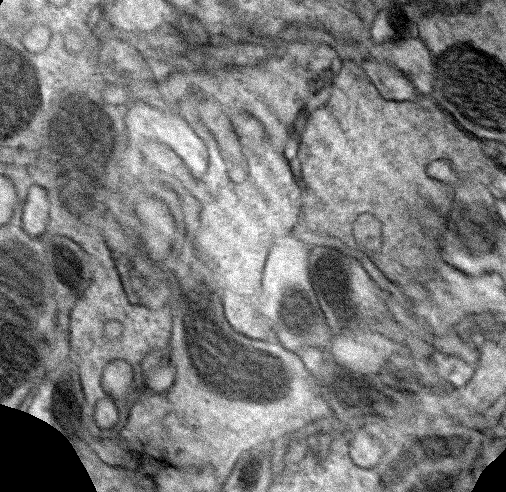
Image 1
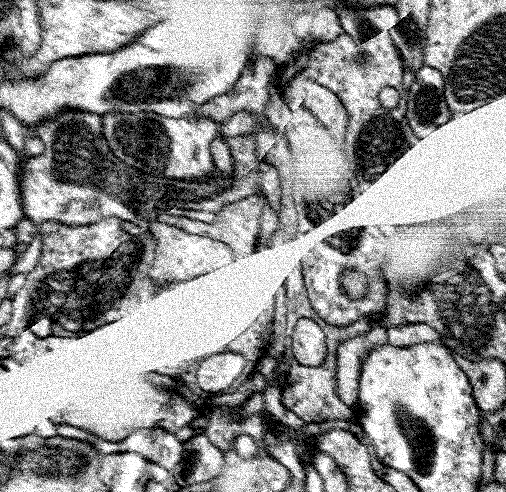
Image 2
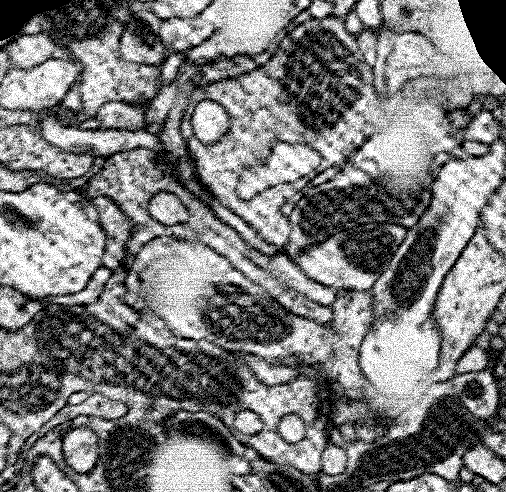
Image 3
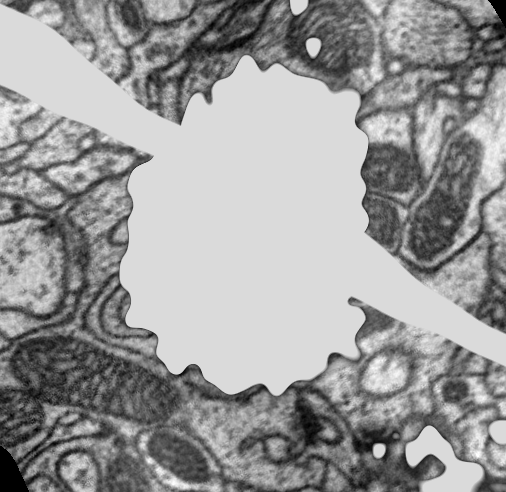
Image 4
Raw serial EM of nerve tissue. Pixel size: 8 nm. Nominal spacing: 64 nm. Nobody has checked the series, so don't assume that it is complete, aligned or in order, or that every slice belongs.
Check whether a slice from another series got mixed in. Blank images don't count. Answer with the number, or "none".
none

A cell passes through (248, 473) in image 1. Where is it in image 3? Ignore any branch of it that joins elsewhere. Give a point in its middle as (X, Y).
(478, 393)

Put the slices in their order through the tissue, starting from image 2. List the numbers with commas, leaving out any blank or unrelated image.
2, 3, 4, 1

